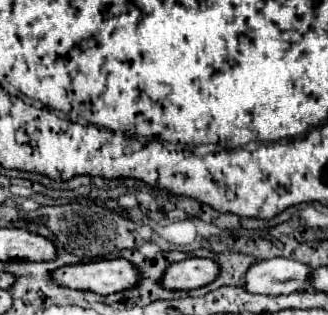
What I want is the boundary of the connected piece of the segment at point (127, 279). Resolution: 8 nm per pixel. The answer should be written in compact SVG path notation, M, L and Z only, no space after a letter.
M101 259L59 267L51 273L51 279L61 287L109 295L133 287L139 281L139 271L125 259Z

